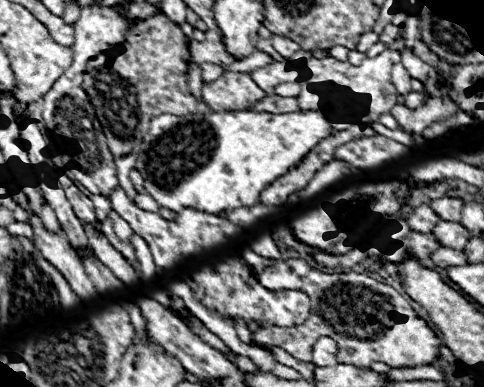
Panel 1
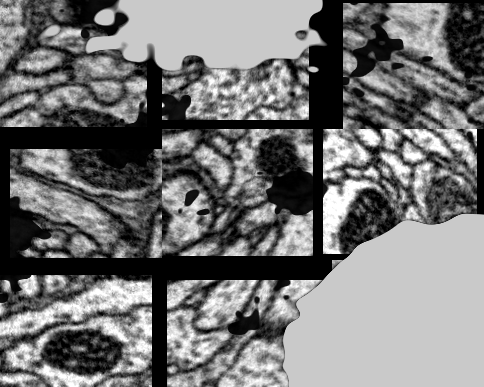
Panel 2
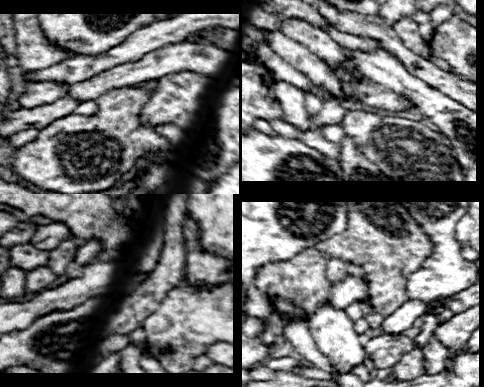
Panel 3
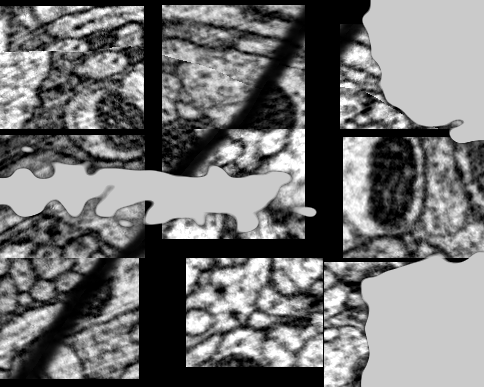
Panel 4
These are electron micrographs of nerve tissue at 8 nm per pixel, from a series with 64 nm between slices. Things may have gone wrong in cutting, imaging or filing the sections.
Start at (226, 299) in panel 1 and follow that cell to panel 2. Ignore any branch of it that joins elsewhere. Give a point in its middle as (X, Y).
(224, 93)

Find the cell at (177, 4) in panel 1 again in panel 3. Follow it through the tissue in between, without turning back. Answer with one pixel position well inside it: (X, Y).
(405, 318)

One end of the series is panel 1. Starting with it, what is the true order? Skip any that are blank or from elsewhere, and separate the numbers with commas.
1, 2, 3, 4

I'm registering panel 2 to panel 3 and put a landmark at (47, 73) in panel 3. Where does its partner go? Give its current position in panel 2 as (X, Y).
(74, 34)

